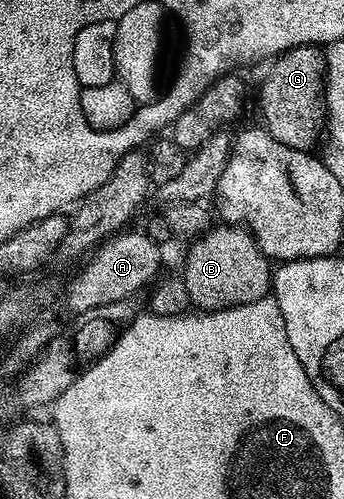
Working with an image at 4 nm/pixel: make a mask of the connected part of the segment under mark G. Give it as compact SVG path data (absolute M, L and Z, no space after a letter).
M306 44L305 46L297 46L290 48L281 56L274 57L270 61L271 69L267 72L267 77L263 80L263 85L259 88L259 112L263 115L261 120L262 127L266 128L269 134L273 134L273 138L277 138L277 142L285 142L285 146L293 146L294 148L301 148L304 150L314 149L314 144L318 145L321 140L321 129L325 124L325 105L323 103L323 85L325 83L325 56L318 47Z

